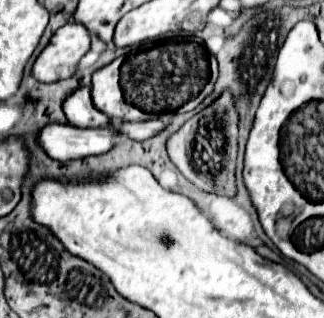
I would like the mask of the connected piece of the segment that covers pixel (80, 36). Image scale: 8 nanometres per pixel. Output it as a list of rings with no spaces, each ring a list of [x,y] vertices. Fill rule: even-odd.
[[[69,22],[59,28],[51,42],[37,56],[31,74],[39,82],[57,82],[69,78],[75,70],[75,64],[89,50],[89,32],[85,26]]]

